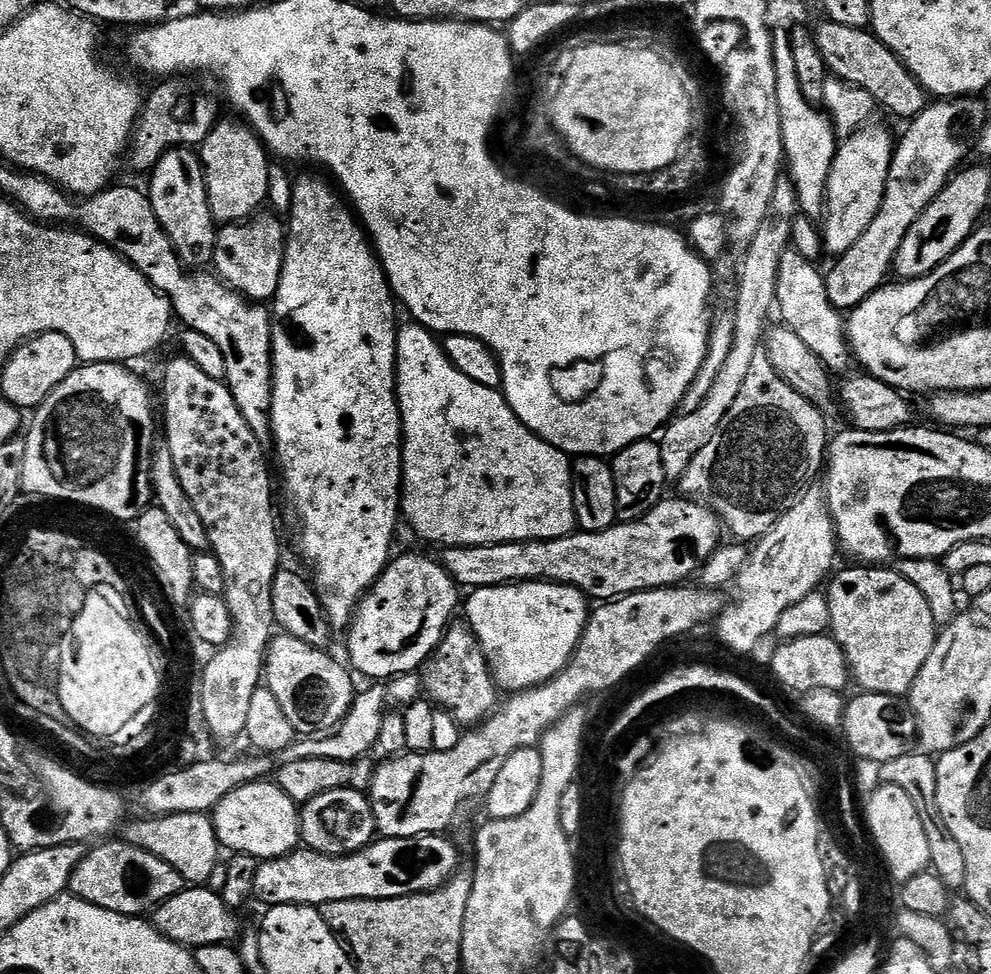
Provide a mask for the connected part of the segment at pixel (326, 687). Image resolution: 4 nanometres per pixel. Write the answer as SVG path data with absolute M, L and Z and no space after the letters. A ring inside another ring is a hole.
M285 634L273 635L268 644L264 657L263 683L270 694L278 698L282 714L286 714L290 726L294 726L300 736L321 732L343 720L354 699L353 673L343 663L340 665L334 657L327 654L323 648L315 648Z

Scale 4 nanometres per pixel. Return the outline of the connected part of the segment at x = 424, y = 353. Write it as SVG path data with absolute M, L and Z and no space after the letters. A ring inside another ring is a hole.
M415 322L401 323L396 334L395 392L396 405L400 408L400 430L402 433L402 516L424 540L432 544L457 548L458 546L482 546L501 544L515 540L557 540L571 536L578 525L574 514L574 494L572 493L572 460L568 453L550 447L541 436L535 436L514 414L514 410L504 399L503 391L481 386L474 378L466 378L446 358L443 343L428 329Z

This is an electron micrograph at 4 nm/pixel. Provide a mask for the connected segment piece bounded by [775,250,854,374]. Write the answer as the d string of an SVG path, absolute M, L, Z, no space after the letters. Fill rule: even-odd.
M791 250L780 255L777 270L777 286L775 307L780 310L783 327L794 330L810 350L828 369L829 373L844 374L849 371L848 363L853 363L854 357L848 346L846 335L846 320L827 297L824 285L825 273L816 269L813 261L802 258L802 254Z

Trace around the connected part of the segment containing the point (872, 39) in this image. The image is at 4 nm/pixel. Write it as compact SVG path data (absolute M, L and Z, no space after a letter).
M825 19L824 24L814 28L816 48L822 54L829 73L837 80L858 86L870 94L881 109L893 112L903 122L910 122L926 106L926 93L910 74L910 70L891 52L875 32L868 28L838 26L834 21Z

